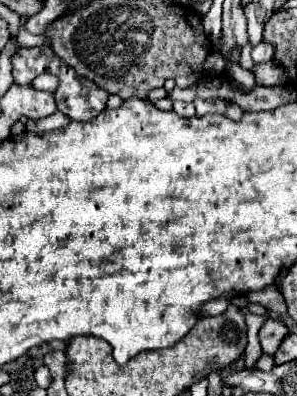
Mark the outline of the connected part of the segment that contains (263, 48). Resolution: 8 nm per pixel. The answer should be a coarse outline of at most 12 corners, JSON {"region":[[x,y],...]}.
{"region":[[261,41],[253,47],[253,61],[273,59],[273,47]]}

